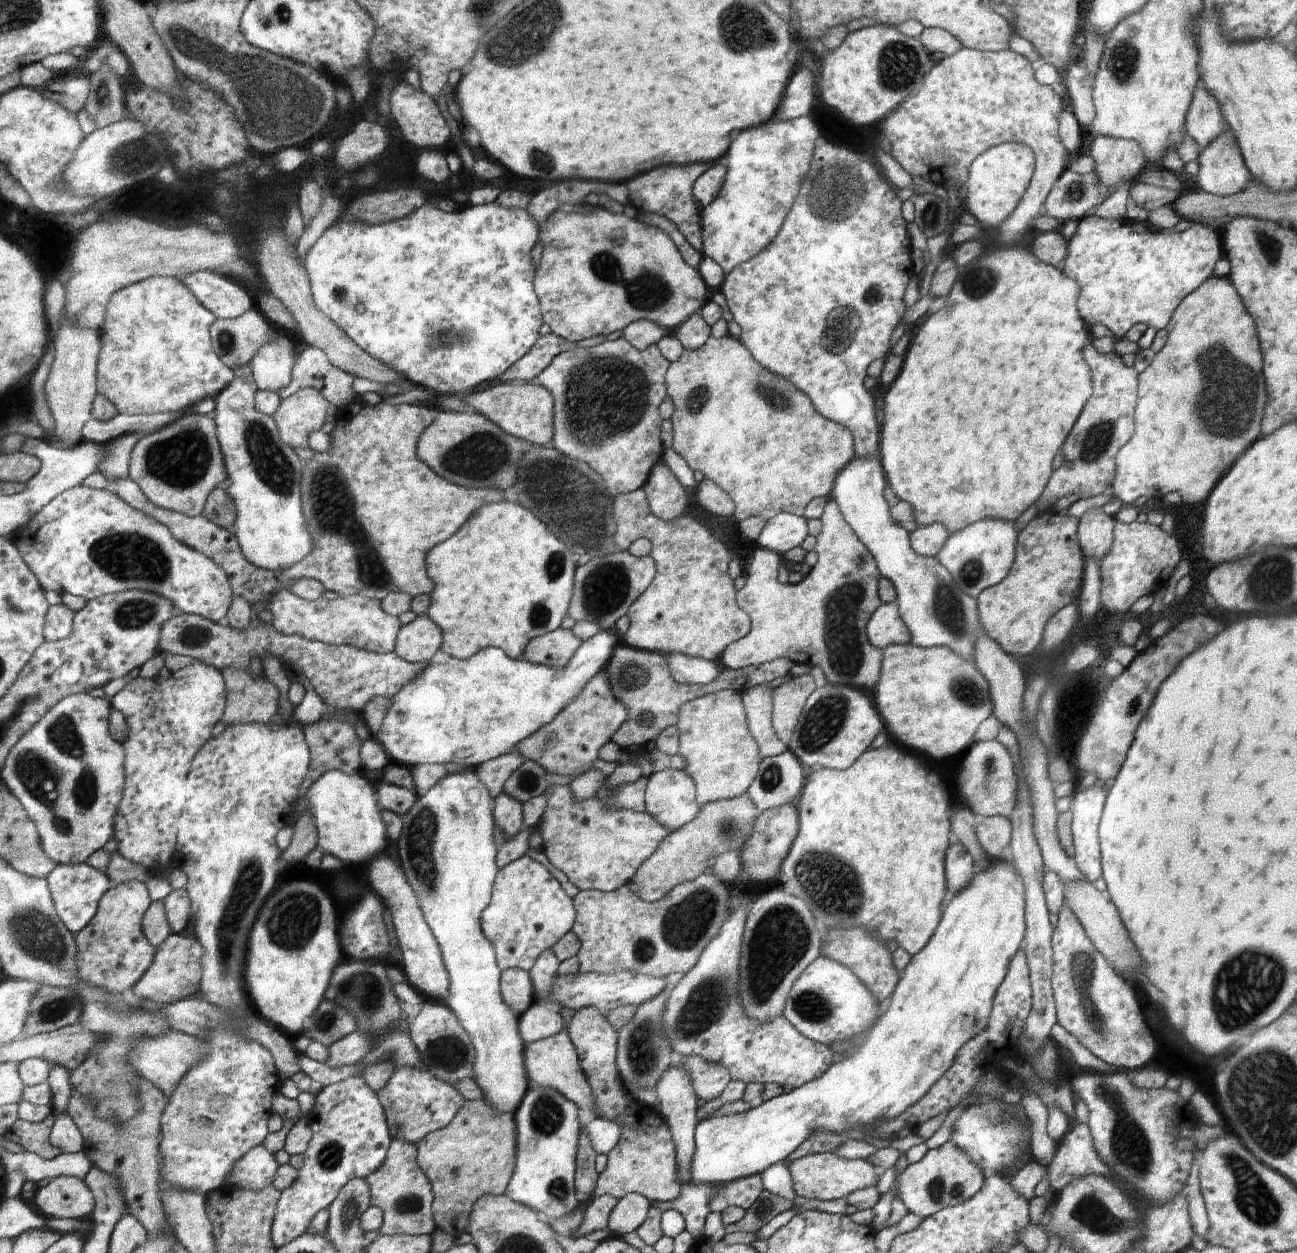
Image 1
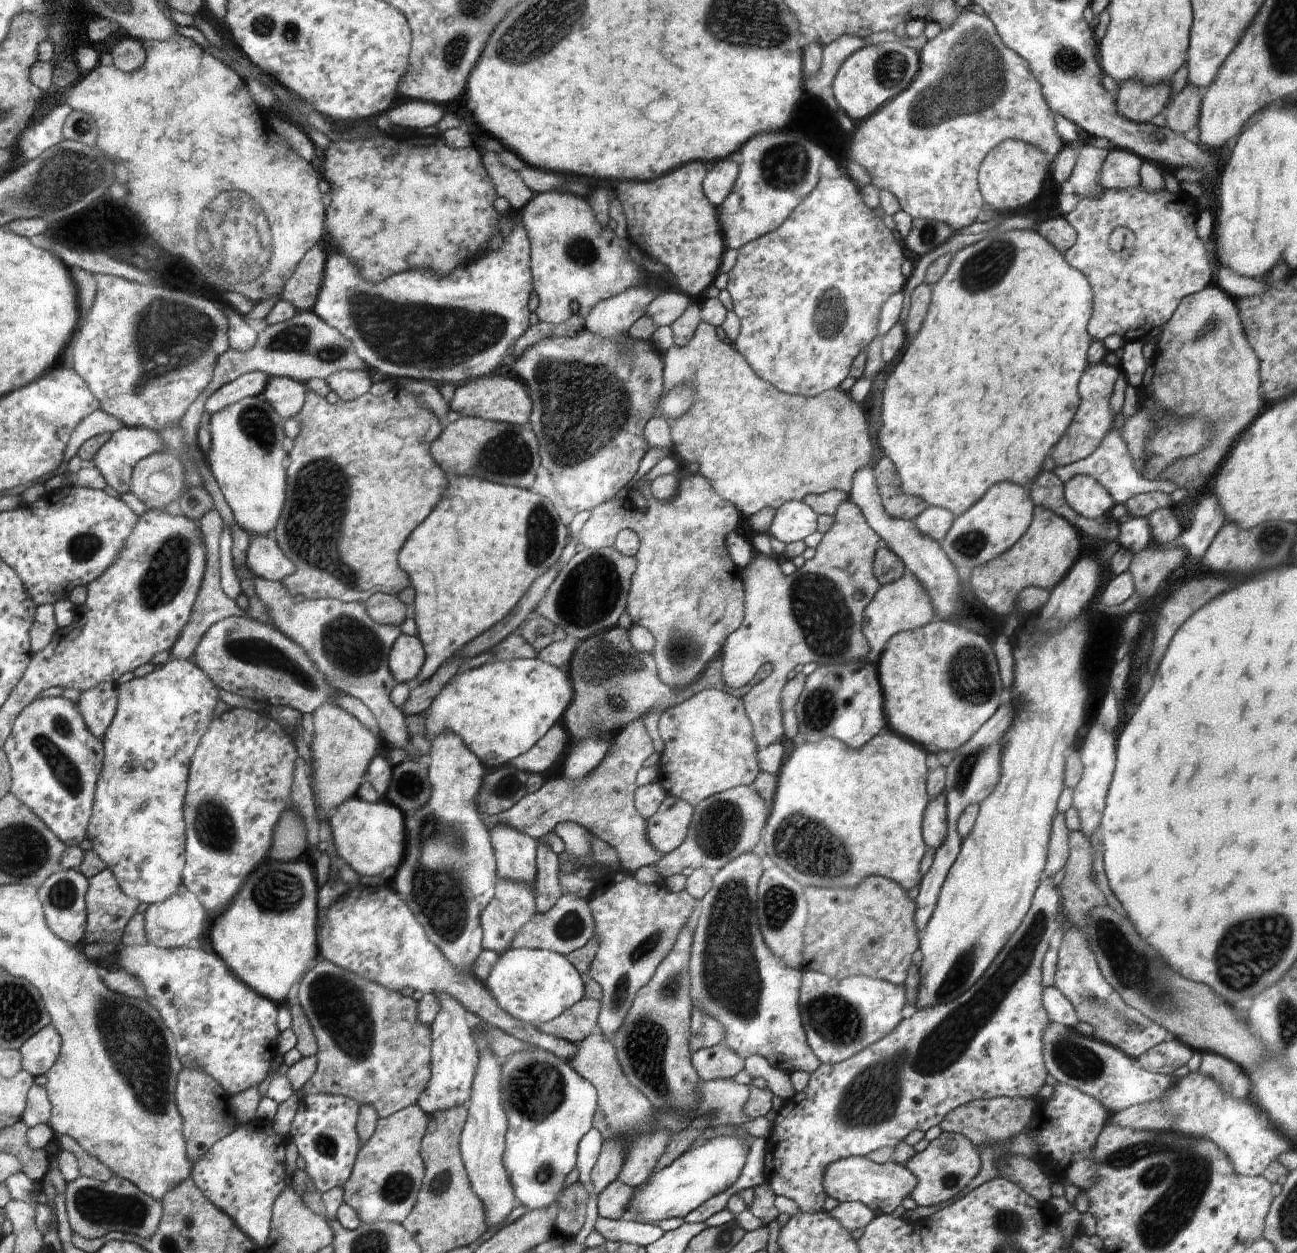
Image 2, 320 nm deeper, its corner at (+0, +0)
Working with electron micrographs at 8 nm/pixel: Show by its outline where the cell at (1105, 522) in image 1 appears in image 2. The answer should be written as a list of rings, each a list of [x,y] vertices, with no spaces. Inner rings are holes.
[[[1078,473],[1063,485],[1066,502],[1080,516],[1102,518],[1114,506],[1108,491],[1093,476]]]

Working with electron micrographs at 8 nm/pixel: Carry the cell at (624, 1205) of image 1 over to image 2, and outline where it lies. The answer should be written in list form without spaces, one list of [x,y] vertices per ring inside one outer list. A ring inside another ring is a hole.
[[[618,1180],[608,1185],[598,1196],[598,1214],[605,1219],[617,1219],[627,1210],[629,1200],[633,1198],[635,1188]]]

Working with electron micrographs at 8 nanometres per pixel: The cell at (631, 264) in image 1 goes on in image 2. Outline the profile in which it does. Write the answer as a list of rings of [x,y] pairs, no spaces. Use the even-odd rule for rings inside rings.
[[[566,190],[538,193],[520,210],[520,214],[533,247],[533,282],[539,298],[535,312],[542,323],[563,323],[574,315],[582,315],[585,318],[597,302],[616,296],[627,288],[648,284],[644,268],[632,262],[628,250],[624,252],[620,248],[620,240],[616,234],[606,232],[598,224],[590,204],[584,197]]]

